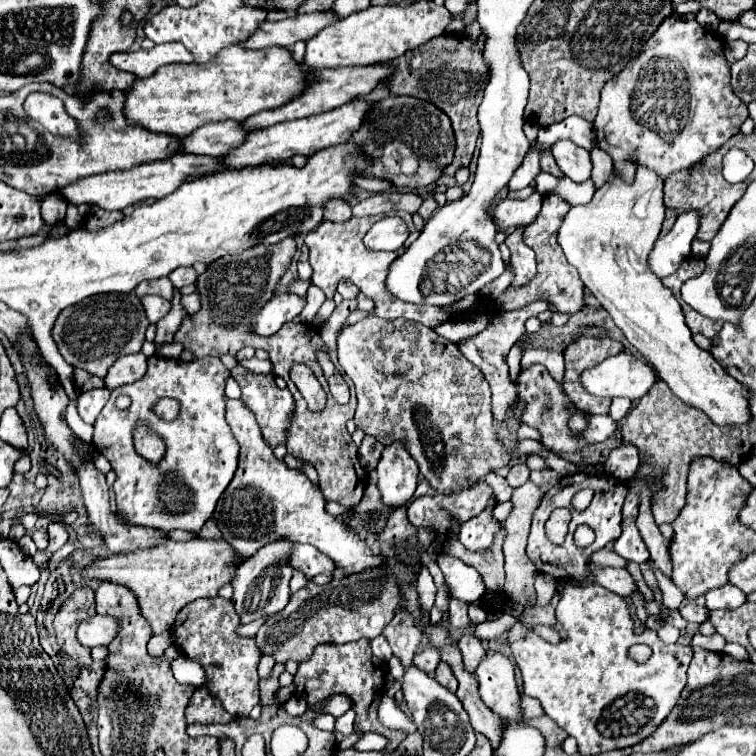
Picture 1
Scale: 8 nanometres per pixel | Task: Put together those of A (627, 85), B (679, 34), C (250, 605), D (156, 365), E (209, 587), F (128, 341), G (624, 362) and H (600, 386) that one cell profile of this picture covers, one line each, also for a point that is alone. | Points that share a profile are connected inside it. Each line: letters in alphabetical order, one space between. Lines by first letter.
A B
C
D
E
F
G H

